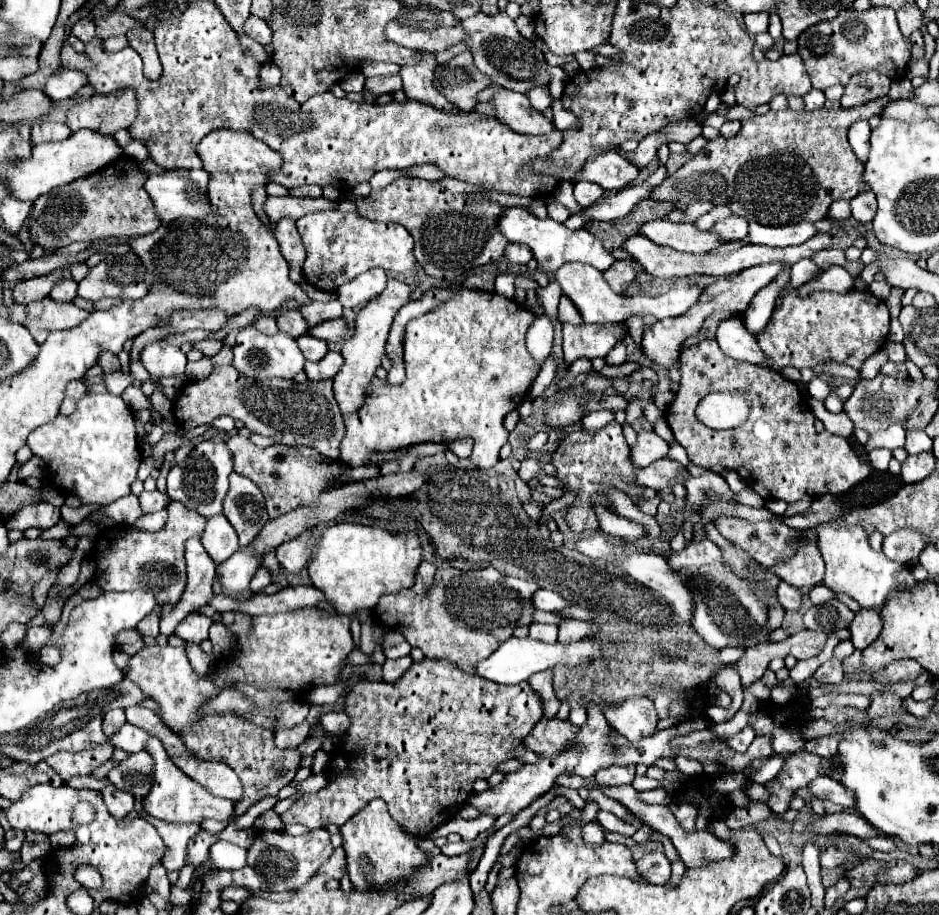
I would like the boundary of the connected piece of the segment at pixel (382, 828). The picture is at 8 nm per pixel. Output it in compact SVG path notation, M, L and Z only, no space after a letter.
M384 801L368 803L348 823L340 827L344 849L348 853L348 873L356 891L380 891L390 885L402 883L426 865L426 853L418 849L416 839L406 835L402 827L390 817Z

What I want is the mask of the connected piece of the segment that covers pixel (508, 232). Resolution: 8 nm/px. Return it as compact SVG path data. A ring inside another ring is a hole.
M506 207L506 209L502 209L500 219L498 219L498 231L510 243L528 245L532 255L536 257L536 261L540 263L540 267L544 271L558 271L558 267L562 267L562 263L568 263L568 261L580 261L580 263L596 267L598 271L606 271L616 261L610 255L610 251L602 247L602 241L596 239L586 229L570 231L562 223L558 223L558 221L554 221L550 217L548 219L538 219L536 215L532 215L524 207Z

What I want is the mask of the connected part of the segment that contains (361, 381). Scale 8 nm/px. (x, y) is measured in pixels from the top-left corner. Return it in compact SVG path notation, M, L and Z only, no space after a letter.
M388 279L388 285L382 291L382 295L378 299L370 301L368 305L364 305L364 309L358 313L354 335L350 339L346 339L344 345L342 345L344 367L334 377L334 397L338 401L342 415L356 413L358 407L364 405L366 395L368 395L366 389L370 387L374 373L380 367L382 357L384 357L384 345L386 345L386 339L388 339L392 319L394 319L396 311L408 301L410 301L410 287L402 281L398 281L398 279Z

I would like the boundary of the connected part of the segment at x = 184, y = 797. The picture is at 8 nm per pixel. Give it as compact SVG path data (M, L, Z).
M152 737L150 743L146 745L146 751L154 757L156 767L154 767L154 785L152 791L148 793L148 797L144 799L144 811L150 813L156 819L162 819L166 823L202 823L204 819L218 819L218 821L226 821L234 815L234 803L230 799L222 799L222 797L214 797L210 795L200 783L194 783L194 779L190 779L186 773L182 773L172 759L168 757L164 745Z

